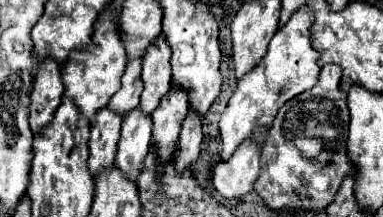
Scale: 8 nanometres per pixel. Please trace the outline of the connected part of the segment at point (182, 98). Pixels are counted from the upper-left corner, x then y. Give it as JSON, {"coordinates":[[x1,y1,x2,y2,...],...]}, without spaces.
{"coordinates":[[171,87,171,91,161,99,159,107,151,113,153,117,153,143,159,155,159,167,163,167,171,155,179,137,183,117,189,109,187,91,181,87]]}

